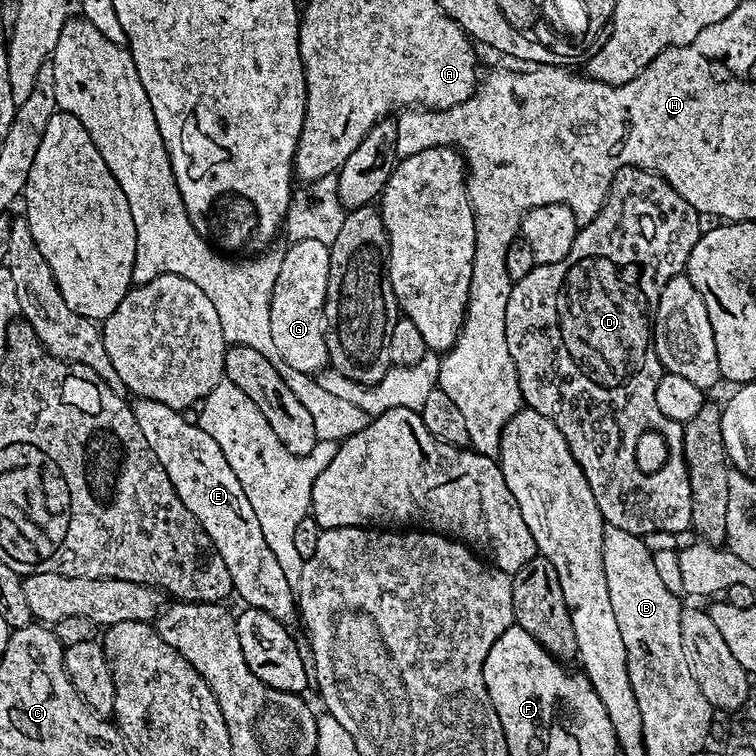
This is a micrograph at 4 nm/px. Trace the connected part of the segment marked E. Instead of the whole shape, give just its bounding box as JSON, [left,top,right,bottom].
[132,398,298,622]

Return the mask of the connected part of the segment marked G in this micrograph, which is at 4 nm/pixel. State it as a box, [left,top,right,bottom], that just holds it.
[270,238,330,374]

